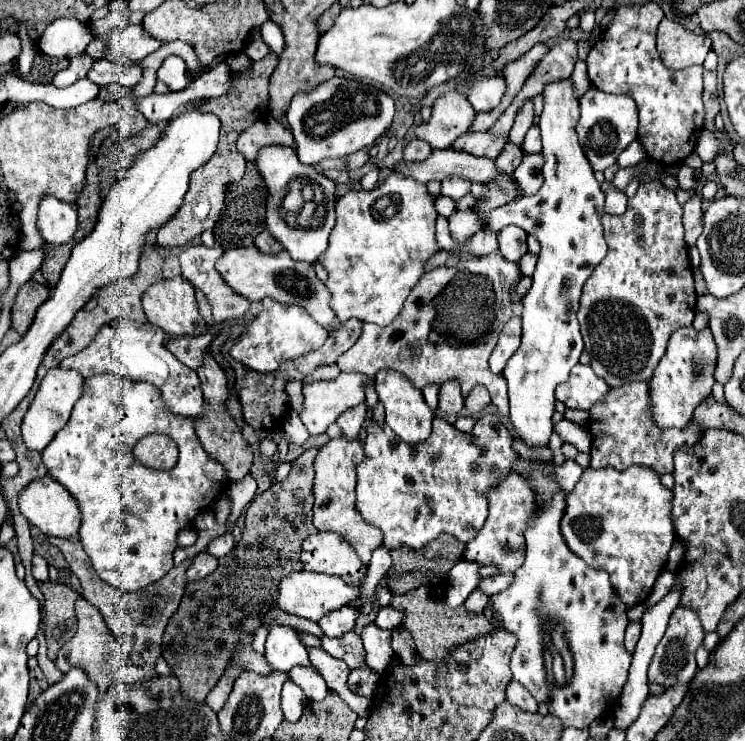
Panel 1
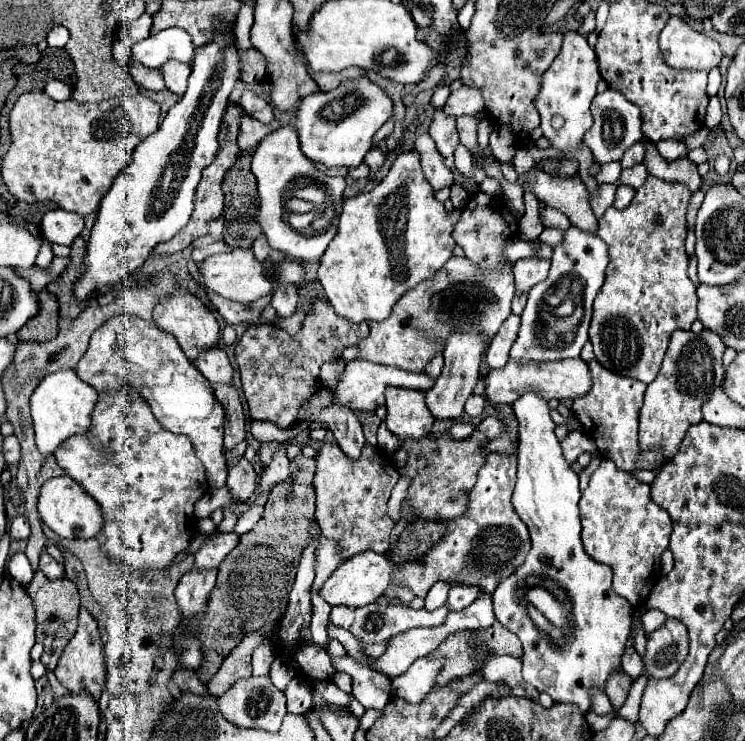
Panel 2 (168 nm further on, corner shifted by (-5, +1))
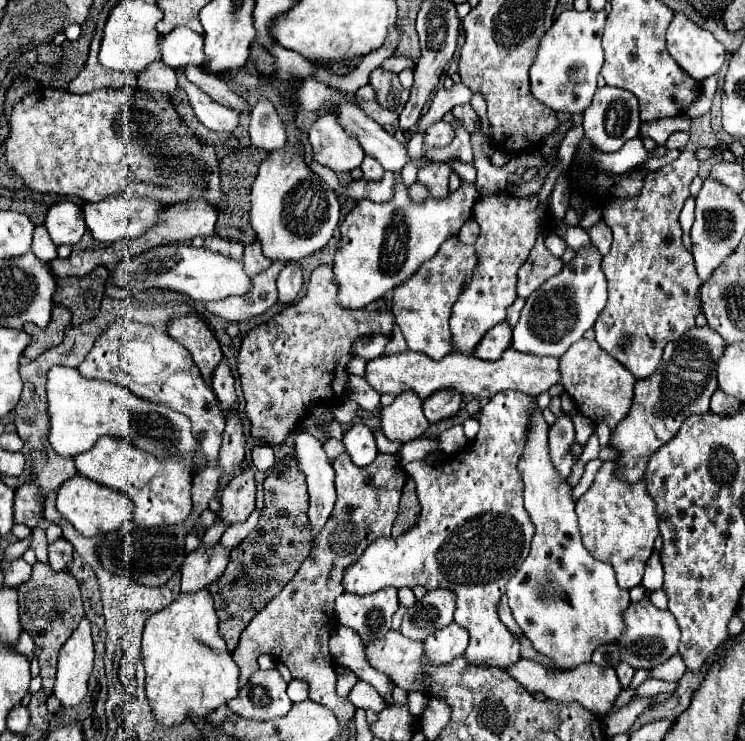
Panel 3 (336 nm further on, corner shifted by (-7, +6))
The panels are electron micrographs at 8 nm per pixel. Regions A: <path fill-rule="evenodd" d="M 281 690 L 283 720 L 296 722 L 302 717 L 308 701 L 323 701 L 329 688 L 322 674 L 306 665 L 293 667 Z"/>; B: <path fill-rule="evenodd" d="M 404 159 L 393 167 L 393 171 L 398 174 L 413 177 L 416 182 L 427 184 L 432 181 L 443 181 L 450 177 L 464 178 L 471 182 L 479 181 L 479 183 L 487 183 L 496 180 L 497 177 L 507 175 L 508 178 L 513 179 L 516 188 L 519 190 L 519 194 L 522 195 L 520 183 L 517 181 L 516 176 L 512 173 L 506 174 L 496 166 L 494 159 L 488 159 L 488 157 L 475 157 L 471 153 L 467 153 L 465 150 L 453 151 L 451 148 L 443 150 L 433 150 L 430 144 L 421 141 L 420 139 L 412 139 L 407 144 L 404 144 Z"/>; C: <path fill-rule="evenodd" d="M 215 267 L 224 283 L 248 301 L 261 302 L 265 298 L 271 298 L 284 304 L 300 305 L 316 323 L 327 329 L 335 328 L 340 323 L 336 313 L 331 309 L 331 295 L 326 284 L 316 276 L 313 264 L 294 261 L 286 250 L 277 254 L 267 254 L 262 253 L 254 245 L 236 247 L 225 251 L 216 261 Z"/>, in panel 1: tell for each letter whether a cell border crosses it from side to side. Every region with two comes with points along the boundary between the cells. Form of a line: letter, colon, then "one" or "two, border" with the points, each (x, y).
A: two, border (288, 678), (303, 691), (308, 700)
B: two, border (433, 150), (423, 161), (411, 162), (403, 160)
C: one

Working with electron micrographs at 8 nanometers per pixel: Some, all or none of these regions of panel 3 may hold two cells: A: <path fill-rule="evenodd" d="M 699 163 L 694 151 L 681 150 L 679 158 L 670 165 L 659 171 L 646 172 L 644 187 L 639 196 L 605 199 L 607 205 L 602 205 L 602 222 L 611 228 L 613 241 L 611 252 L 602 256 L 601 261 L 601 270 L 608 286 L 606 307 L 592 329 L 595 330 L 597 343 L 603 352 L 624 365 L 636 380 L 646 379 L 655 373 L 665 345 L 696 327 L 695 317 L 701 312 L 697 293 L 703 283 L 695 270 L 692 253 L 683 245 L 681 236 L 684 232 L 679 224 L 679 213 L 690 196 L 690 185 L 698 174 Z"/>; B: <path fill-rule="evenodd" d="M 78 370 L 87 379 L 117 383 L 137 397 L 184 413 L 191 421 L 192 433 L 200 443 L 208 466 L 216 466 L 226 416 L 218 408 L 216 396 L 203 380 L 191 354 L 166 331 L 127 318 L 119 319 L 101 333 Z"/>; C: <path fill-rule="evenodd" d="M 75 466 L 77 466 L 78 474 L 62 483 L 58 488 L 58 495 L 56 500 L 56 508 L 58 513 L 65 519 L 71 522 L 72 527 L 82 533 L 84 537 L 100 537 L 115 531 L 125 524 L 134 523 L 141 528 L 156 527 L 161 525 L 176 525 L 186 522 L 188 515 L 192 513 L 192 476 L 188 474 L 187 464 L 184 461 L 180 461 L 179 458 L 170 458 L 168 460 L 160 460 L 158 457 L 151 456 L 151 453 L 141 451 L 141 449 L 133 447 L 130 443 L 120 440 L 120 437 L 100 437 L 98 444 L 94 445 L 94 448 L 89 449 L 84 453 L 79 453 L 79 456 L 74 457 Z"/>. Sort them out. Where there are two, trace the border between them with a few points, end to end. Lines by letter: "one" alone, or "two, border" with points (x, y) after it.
A: one
B: one
C: two, border (78, 474), (83, 474), (96, 482), (124, 492), (133, 503), (133, 522)

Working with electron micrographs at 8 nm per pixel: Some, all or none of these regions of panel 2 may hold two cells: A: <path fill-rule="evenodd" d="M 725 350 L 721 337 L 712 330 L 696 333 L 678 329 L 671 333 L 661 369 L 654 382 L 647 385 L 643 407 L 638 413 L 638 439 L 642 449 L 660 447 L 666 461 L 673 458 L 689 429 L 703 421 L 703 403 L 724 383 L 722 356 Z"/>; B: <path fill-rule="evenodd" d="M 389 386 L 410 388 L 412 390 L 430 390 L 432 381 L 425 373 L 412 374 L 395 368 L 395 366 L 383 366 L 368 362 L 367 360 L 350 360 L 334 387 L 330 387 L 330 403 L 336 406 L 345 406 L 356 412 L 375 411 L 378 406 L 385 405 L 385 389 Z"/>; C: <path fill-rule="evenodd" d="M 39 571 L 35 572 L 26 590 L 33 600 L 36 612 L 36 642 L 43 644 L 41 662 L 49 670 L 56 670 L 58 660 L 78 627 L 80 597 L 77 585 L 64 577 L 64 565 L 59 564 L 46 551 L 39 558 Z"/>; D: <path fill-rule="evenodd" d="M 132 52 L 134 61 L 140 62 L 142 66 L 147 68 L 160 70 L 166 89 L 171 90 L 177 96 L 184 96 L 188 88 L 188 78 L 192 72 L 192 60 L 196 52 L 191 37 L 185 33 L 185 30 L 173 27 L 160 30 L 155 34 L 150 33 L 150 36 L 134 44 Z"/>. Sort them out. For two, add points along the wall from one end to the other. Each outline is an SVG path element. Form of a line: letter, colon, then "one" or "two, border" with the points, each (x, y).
A: one
B: one
C: two, border (39, 571), (49, 579), (63, 577)
D: two, border (191, 65), (175, 59), (167, 59), (159, 68)

